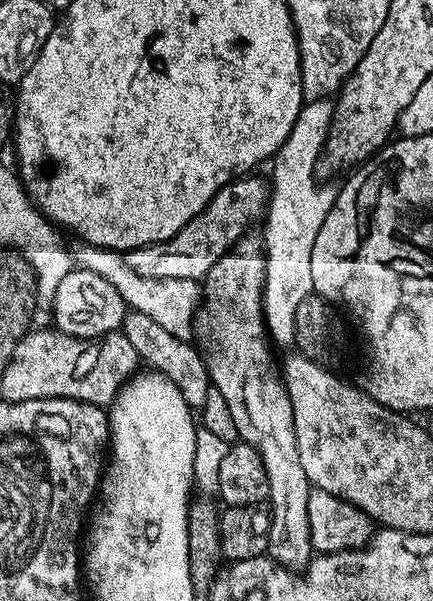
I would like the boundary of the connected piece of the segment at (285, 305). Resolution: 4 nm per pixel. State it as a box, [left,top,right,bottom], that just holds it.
[262,98,337,347]

